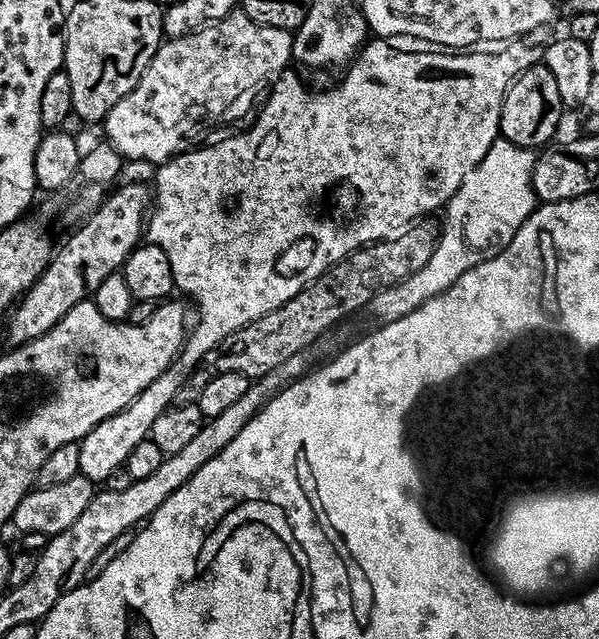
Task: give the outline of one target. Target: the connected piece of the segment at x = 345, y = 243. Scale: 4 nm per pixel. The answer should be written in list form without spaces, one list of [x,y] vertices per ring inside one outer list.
[[[373,39],[368,43],[362,45],[361,52],[353,58],[351,64],[344,70],[345,78],[338,83],[334,89],[325,89],[322,93],[312,93],[295,74],[285,71],[280,74],[272,82],[273,90],[269,93],[269,98],[265,101],[265,106],[261,109],[261,114],[257,117],[257,122],[250,127],[246,133],[237,133],[234,137],[225,137],[222,141],[217,141],[214,145],[205,145],[202,149],[189,149],[186,148],[184,151],[172,156],[167,161],[162,161],[156,166],[157,169],[157,189],[155,185],[155,196],[151,201],[151,212],[147,217],[147,241],[148,244],[158,245],[167,255],[167,259],[171,262],[171,271],[173,272],[173,284],[178,290],[182,289],[187,296],[193,297],[193,301],[197,304],[197,326],[188,330],[185,338],[185,343],[181,347],[180,353],[177,354],[176,361],[172,361],[167,367],[166,373],[159,375],[159,379],[155,379],[155,383],[151,383],[145,390],[140,393],[136,399],[127,407],[123,407],[115,415],[111,415],[107,419],[103,419],[103,423],[99,423],[95,427],[91,427],[91,431],[87,431],[87,435],[81,438],[79,442],[79,474],[85,476],[87,479],[94,483],[104,483],[107,479],[107,475],[111,475],[111,471],[122,468],[124,466],[127,455],[131,455],[131,450],[136,447],[138,443],[143,443],[147,440],[149,432],[151,431],[151,423],[155,423],[155,419],[159,419],[159,415],[163,415],[163,411],[169,408],[173,404],[175,399],[175,393],[178,391],[184,383],[184,380],[193,374],[194,369],[198,368],[208,358],[209,353],[219,343],[223,343],[223,339],[227,339],[227,335],[231,335],[235,331],[242,329],[247,323],[251,323],[255,319],[259,319],[263,315],[267,315],[267,311],[275,311],[279,307],[283,307],[283,303],[287,303],[295,295],[299,295],[299,291],[303,291],[312,283],[320,273],[324,273],[330,265],[334,265],[337,261],[342,261],[345,257],[349,256],[354,249],[360,249],[374,241],[384,241],[392,238],[394,235],[401,232],[402,229],[414,224],[424,213],[433,213],[440,210],[442,207],[449,204],[449,201],[455,195],[455,191],[463,183],[463,179],[467,179],[467,174],[470,173],[471,167],[475,167],[479,163],[479,159],[483,159],[483,155],[487,155],[487,151],[491,147],[491,143],[497,140],[501,131],[501,108],[503,107],[503,99],[505,98],[505,92],[509,90],[510,81],[514,81],[523,71],[527,71],[533,65],[538,64],[542,60],[543,53],[540,48],[536,49],[533,45],[521,45],[525,43],[513,43],[508,47],[501,47],[498,53],[477,53],[481,51],[429,51],[433,53],[412,53],[409,49],[396,49],[396,44],[390,43],[385,39]]]

